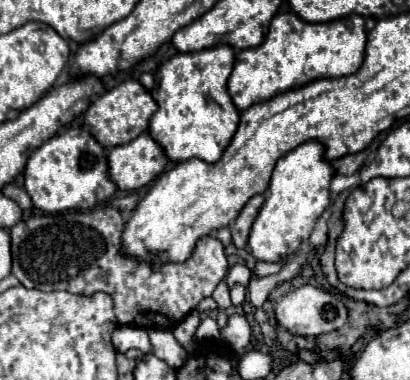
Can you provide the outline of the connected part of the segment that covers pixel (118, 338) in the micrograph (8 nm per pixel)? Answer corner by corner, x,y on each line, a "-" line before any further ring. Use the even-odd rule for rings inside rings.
132,324
118,326
112,334
112,344
116,346
118,352
126,352
130,348
136,348
142,354
152,354
152,344
150,344
148,332
140,326
132,326

